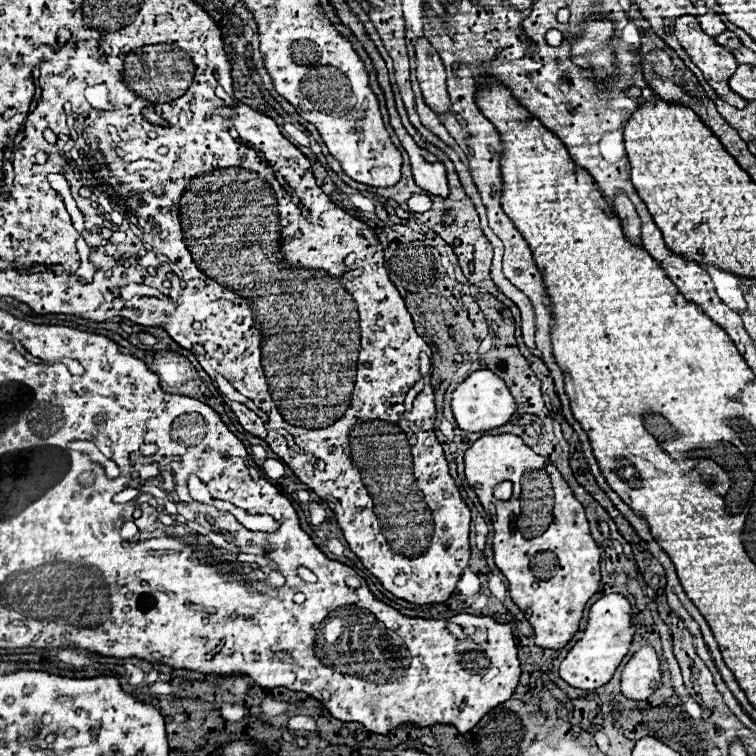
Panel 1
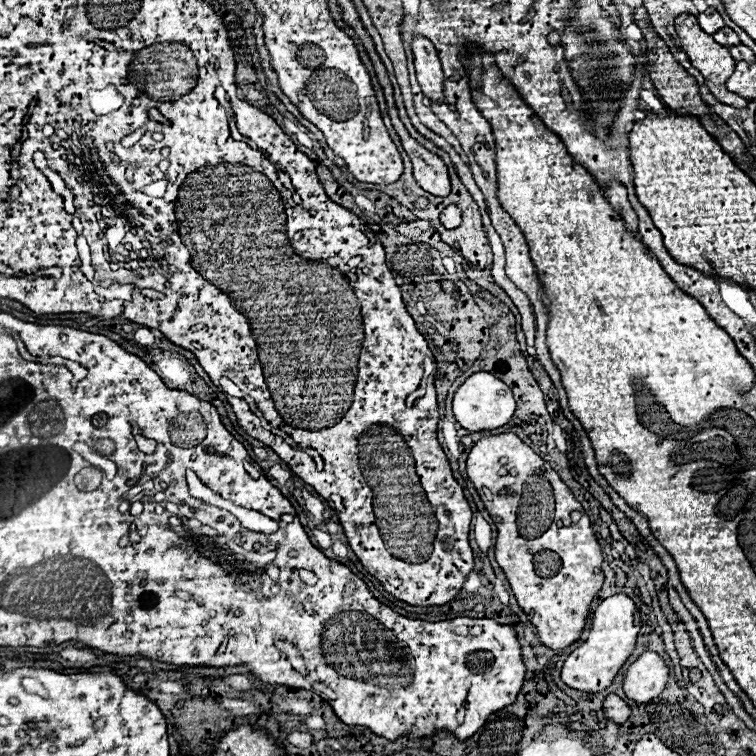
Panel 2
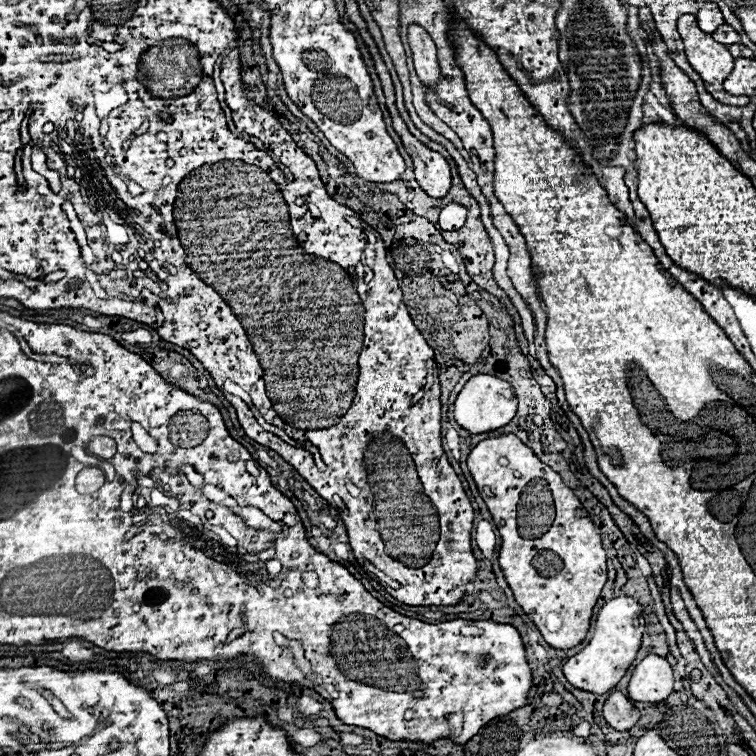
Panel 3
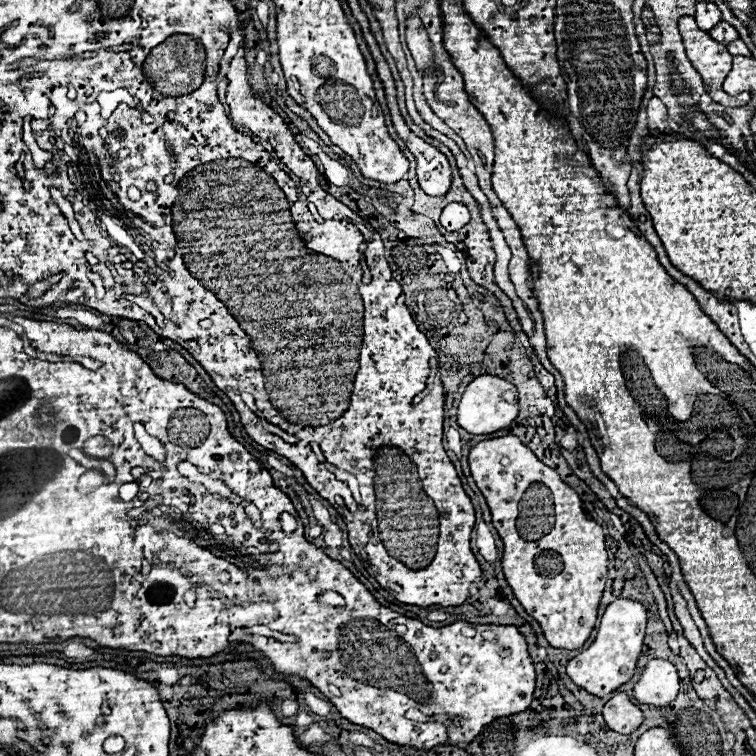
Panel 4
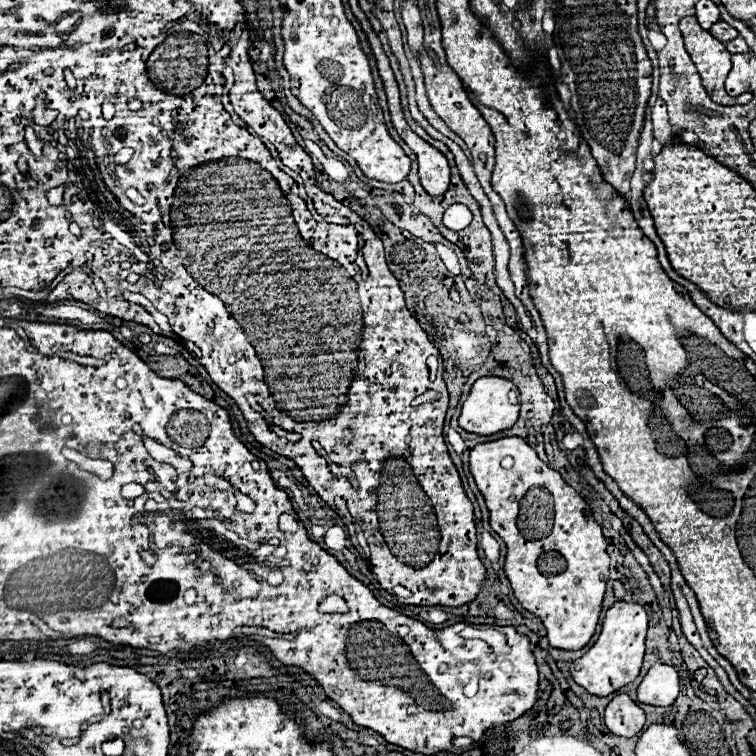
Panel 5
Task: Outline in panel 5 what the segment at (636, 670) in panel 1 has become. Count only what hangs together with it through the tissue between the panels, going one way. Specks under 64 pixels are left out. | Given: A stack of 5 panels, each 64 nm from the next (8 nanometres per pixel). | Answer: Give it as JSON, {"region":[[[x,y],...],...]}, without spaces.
{"region":[[[652,664],[640,682],[636,694],[638,702],[650,706],[670,706],[680,692],[680,678],[670,664]]]}

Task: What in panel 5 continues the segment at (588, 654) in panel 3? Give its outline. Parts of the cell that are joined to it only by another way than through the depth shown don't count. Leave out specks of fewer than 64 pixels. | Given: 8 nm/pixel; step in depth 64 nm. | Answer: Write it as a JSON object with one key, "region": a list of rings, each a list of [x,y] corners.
{"region":[[[616,602],[606,610],[602,630],[594,646],[578,660],[572,662],[570,674],[576,684],[586,688],[594,696],[608,696],[618,688],[630,684],[638,674],[644,658],[644,638],[646,638],[648,614],[636,602]]]}

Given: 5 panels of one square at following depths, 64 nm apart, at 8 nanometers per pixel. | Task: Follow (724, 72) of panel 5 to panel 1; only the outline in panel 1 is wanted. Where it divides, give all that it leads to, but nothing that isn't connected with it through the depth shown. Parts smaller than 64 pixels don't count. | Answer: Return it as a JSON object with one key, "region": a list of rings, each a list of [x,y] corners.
{"region":[[[690,14],[680,16],[680,18],[676,20],[674,34],[676,34],[676,38],[680,40],[682,48],[688,52],[688,56],[692,58],[692,62],[702,70],[702,74],[704,74],[704,78],[708,80],[708,84],[716,90],[716,94],[718,94],[724,102],[728,102],[730,106],[734,106],[734,108],[744,108],[746,102],[744,102],[740,96],[734,96],[734,92],[730,92],[730,88],[728,88],[728,80],[730,80],[730,76],[734,74],[734,68],[738,68],[734,56],[732,56],[724,46],[716,44],[716,40],[714,40],[712,36],[706,36],[706,34],[702,32],[702,28],[700,28],[696,16],[690,16]]]}

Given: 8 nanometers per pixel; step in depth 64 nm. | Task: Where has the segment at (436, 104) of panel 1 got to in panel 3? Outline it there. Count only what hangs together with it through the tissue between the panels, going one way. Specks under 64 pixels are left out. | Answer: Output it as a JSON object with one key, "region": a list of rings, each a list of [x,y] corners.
{"region":[[[416,24],[408,28],[408,42],[410,42],[410,50],[412,50],[412,58],[414,58],[414,66],[420,82],[426,88],[436,90],[440,82],[440,66],[436,60],[434,42],[430,40],[428,32]]]}

